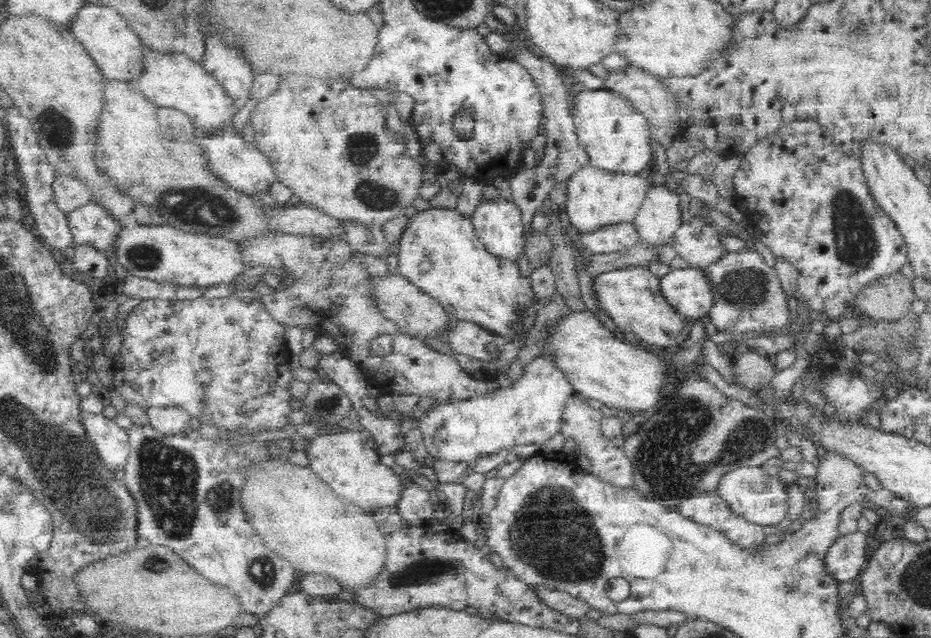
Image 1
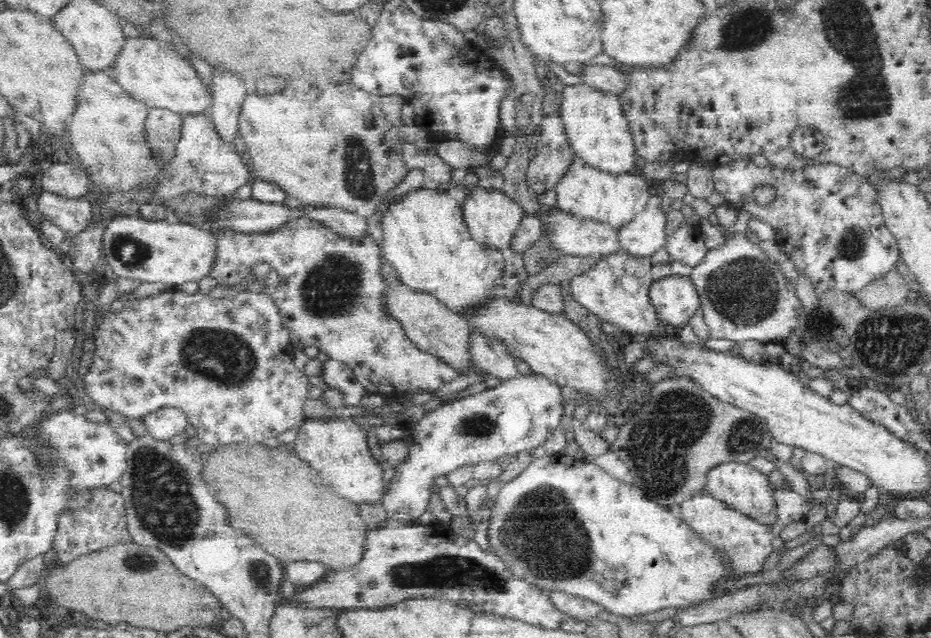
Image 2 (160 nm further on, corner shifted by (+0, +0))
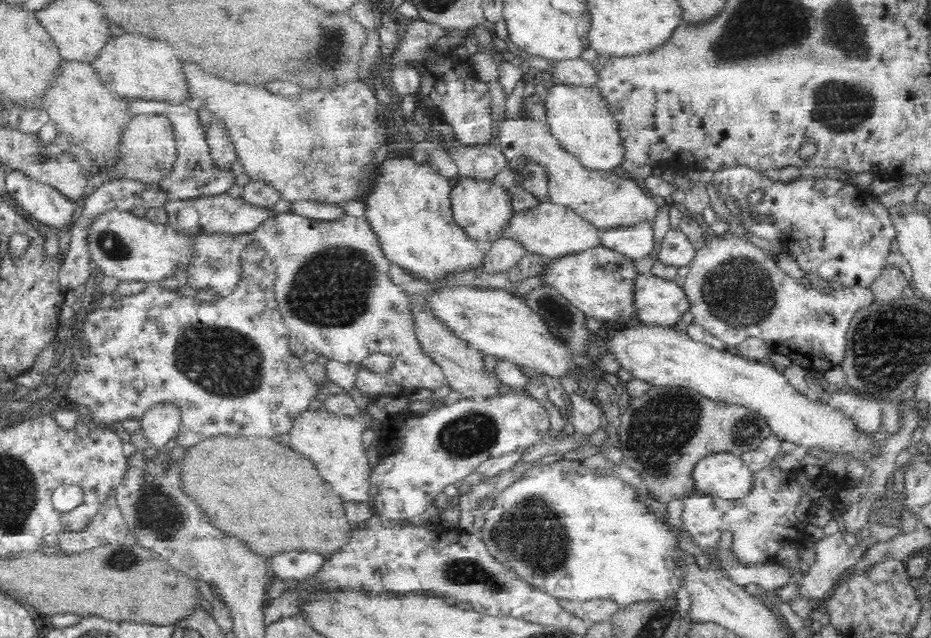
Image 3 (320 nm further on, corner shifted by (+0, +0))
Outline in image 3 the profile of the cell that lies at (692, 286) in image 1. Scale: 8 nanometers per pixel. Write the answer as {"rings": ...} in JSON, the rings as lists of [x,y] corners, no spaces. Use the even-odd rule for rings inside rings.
{"rings":[[[651,272],[636,278],[636,318],[646,325],[672,326],[690,311],[690,301],[681,281],[666,280]]]}

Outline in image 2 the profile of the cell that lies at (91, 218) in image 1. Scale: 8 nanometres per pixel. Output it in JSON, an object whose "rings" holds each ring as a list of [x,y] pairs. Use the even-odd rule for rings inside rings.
{"rings":[[[39,186],[34,189],[37,192],[38,211],[48,219],[52,219],[67,236],[72,238],[83,233],[92,226],[94,220],[94,206],[84,197],[70,199],[49,194],[48,191],[40,190]]]}

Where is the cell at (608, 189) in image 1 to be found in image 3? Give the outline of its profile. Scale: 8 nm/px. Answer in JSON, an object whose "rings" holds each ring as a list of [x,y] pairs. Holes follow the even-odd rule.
{"rings":[[[521,117],[502,118],[500,147],[509,164],[510,160],[523,157],[528,162],[546,165],[550,175],[549,200],[574,210],[601,230],[654,221],[660,211],[662,201],[651,196],[642,182],[620,171],[598,171],[582,165],[576,156],[560,146],[545,120],[534,121],[530,117],[528,120],[521,120]]]}

